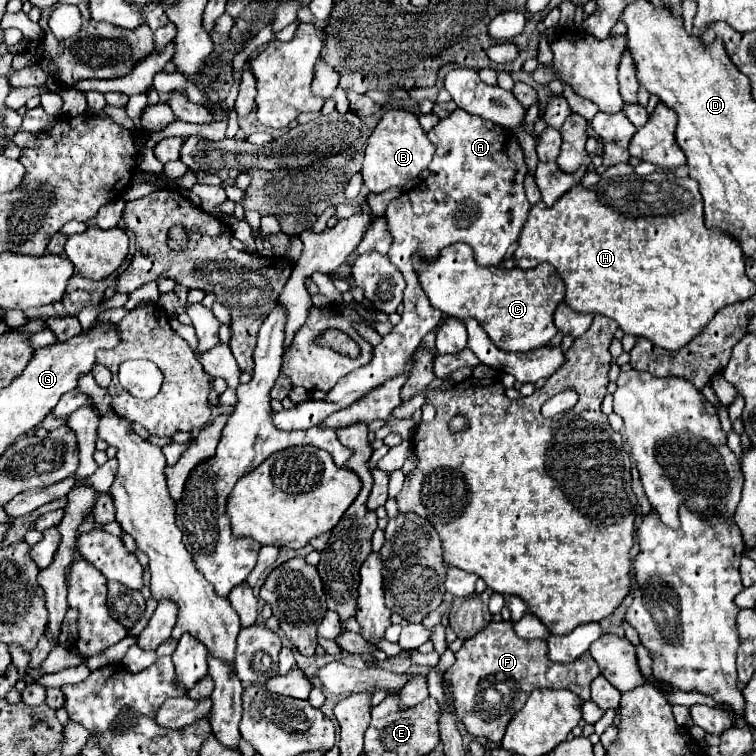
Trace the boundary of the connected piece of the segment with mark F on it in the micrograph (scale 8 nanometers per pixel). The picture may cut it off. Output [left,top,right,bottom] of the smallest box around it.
[445,620,601,746]

